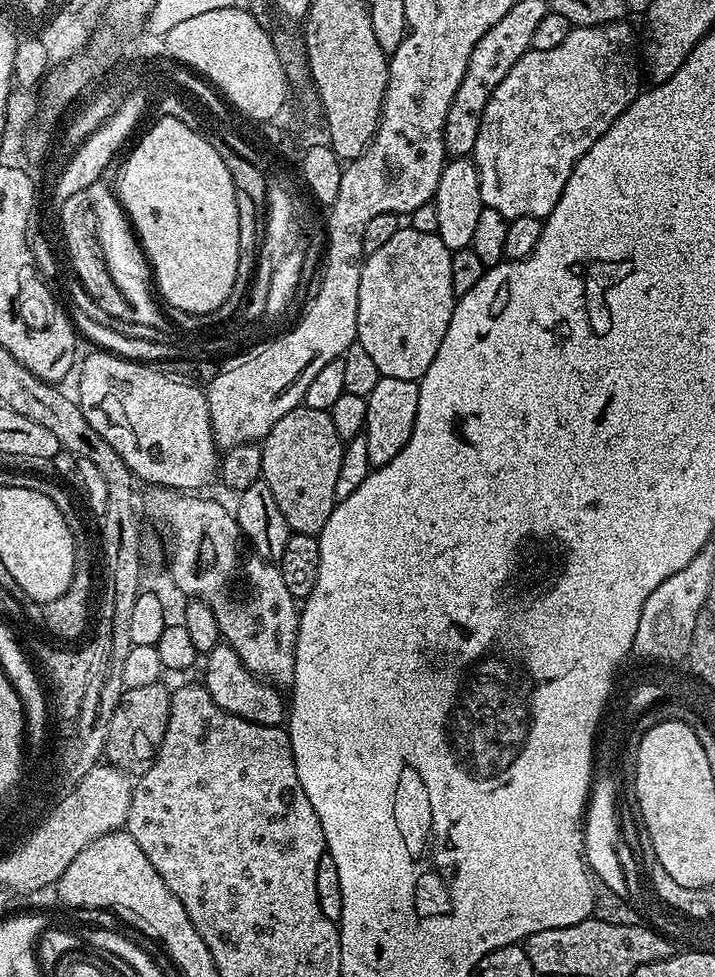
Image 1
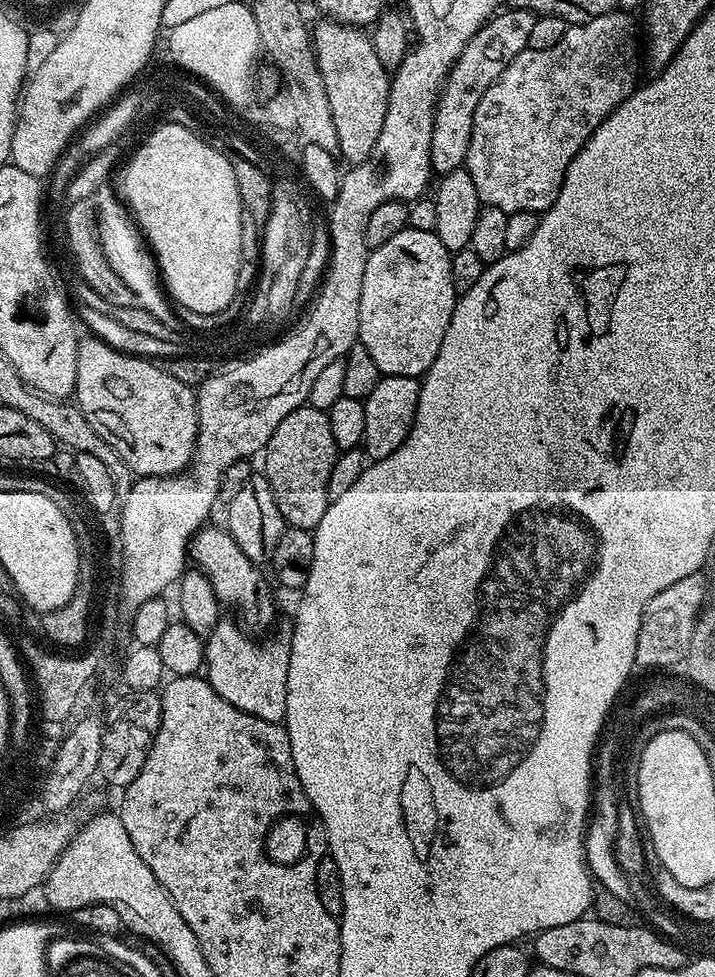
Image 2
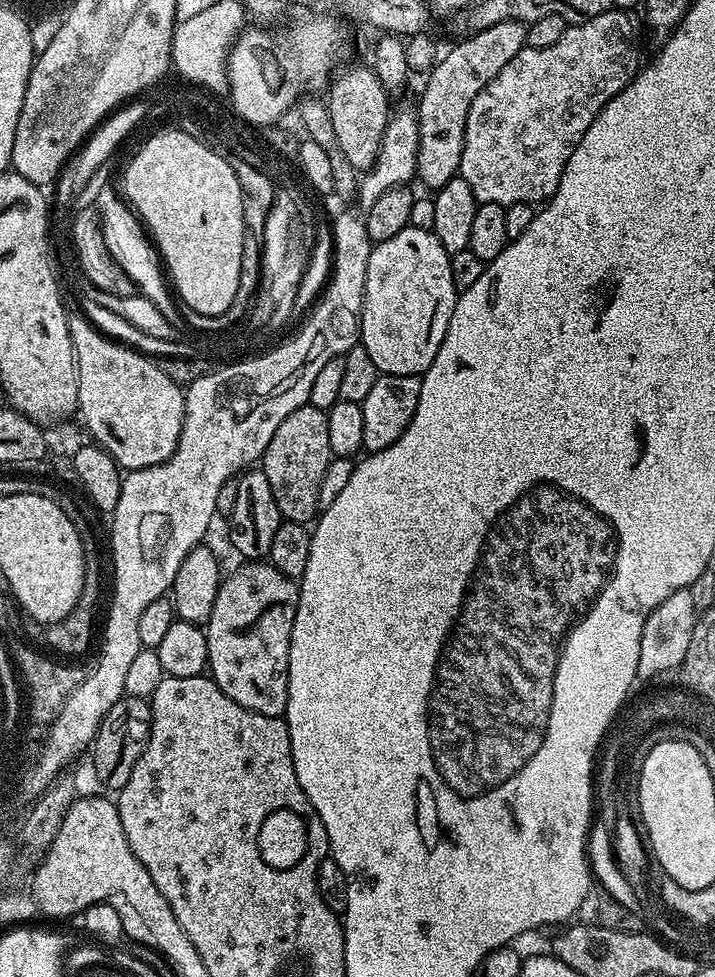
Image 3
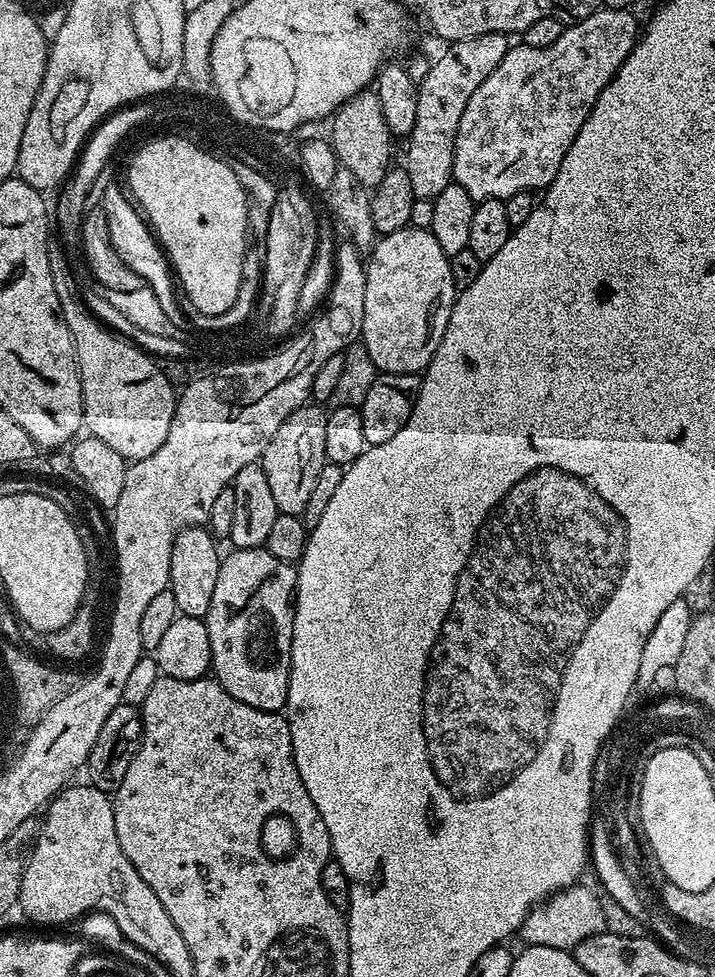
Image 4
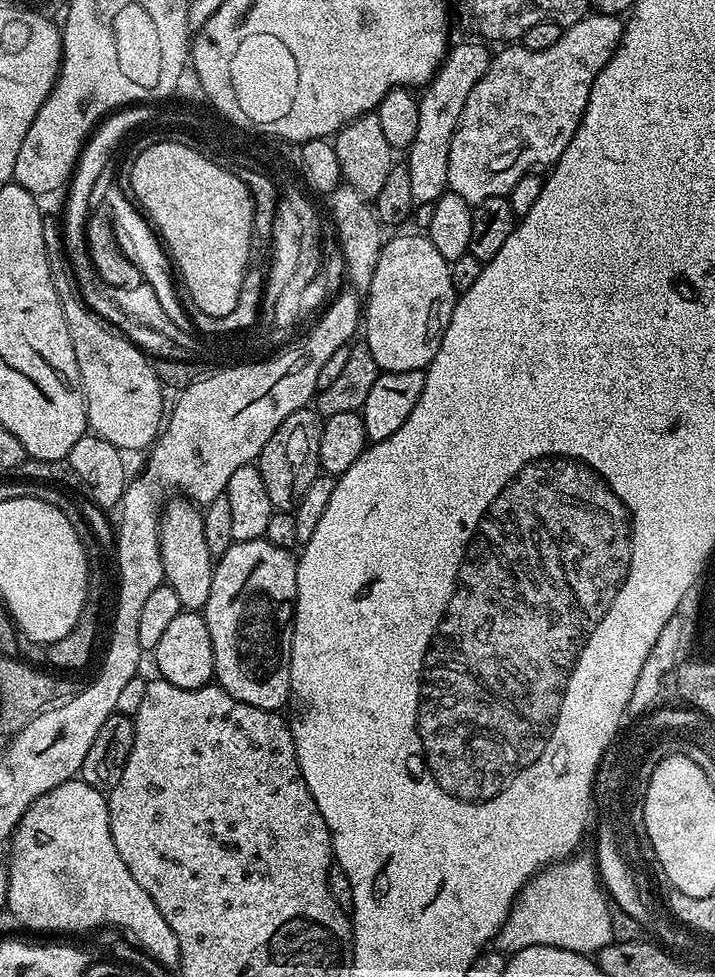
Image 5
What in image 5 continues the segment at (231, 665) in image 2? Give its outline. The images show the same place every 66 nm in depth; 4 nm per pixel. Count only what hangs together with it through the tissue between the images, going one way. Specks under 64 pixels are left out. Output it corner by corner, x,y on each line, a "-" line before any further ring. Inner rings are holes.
266,539
237,540
215,561
210,582
210,598
206,598
202,615
210,630
214,650
215,683
234,698
250,706
275,712
289,703
290,662
292,661
292,621
296,614
297,557
287,548
274,546

